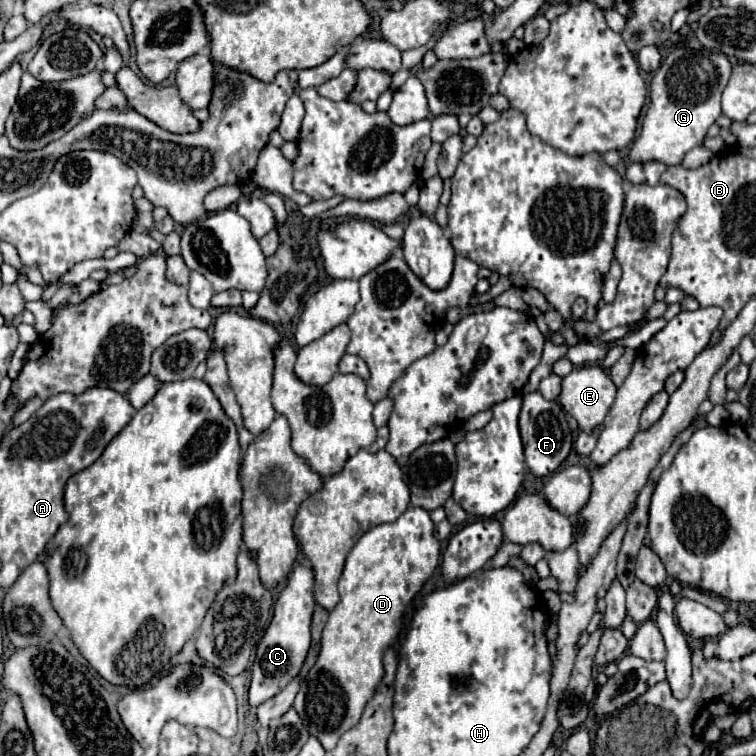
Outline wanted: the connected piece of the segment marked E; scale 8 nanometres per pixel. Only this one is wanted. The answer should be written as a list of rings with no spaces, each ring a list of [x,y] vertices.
[[[589,365],[589,367],[573,367],[573,371],[563,379],[563,391],[559,397],[559,403],[563,409],[577,419],[579,429],[585,433],[593,433],[595,427],[599,427],[611,409],[615,401],[617,387],[613,385],[611,377],[599,367],[599,365]]]

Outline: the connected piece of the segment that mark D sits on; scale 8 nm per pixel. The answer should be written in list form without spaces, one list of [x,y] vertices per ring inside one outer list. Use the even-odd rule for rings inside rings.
[[[409,507],[397,521],[377,525],[367,533],[363,533],[355,543],[355,547],[351,549],[351,553],[347,555],[347,563],[339,581],[341,601],[335,605],[335,609],[327,619],[317,663],[303,679],[301,689],[293,703],[297,713],[303,717],[307,731],[315,735],[327,751],[335,747],[339,735],[343,735],[347,729],[359,723],[367,701],[373,697],[385,673],[381,657],[385,649],[397,639],[405,613],[411,609],[415,595],[419,593],[419,589],[431,577],[431,573],[439,563],[441,545],[433,535],[433,527],[435,525],[425,509]]]

